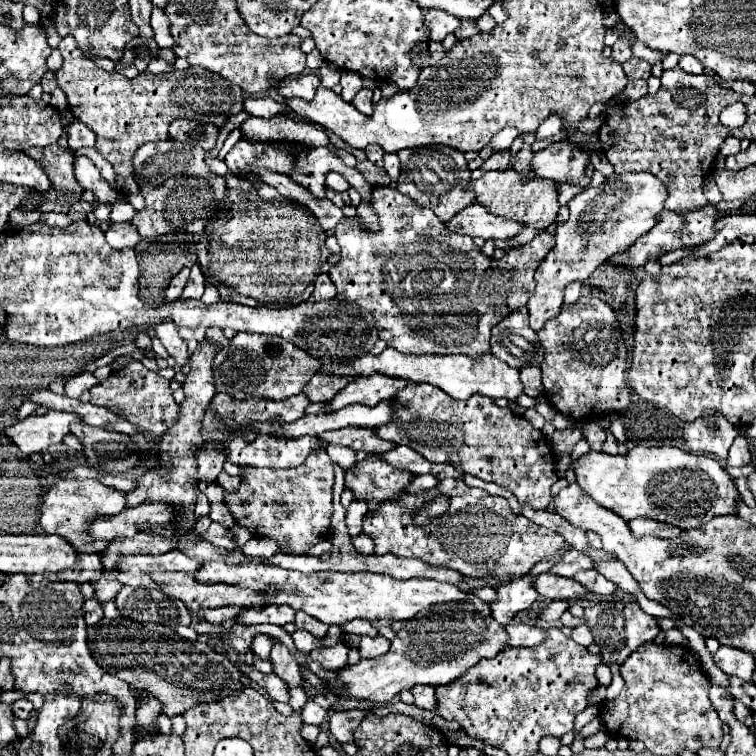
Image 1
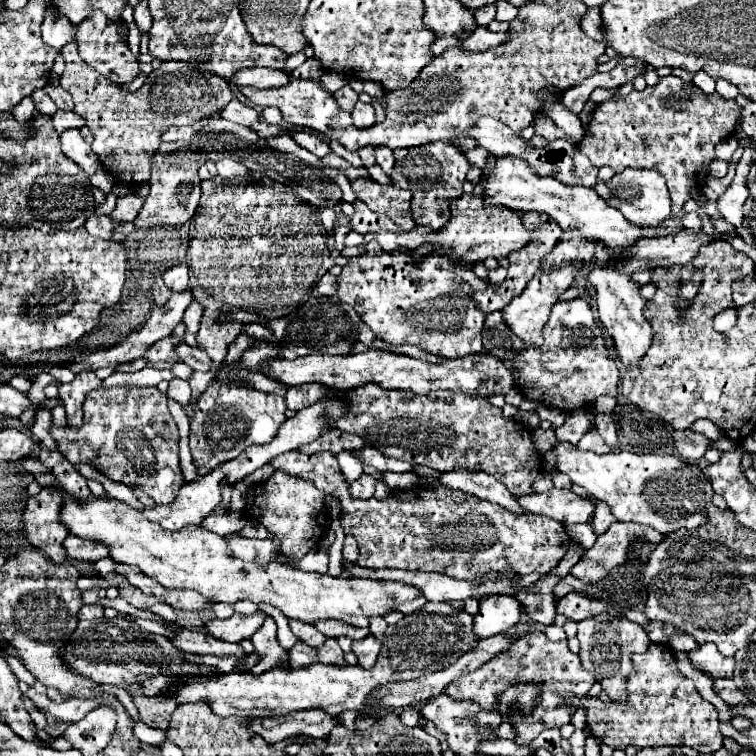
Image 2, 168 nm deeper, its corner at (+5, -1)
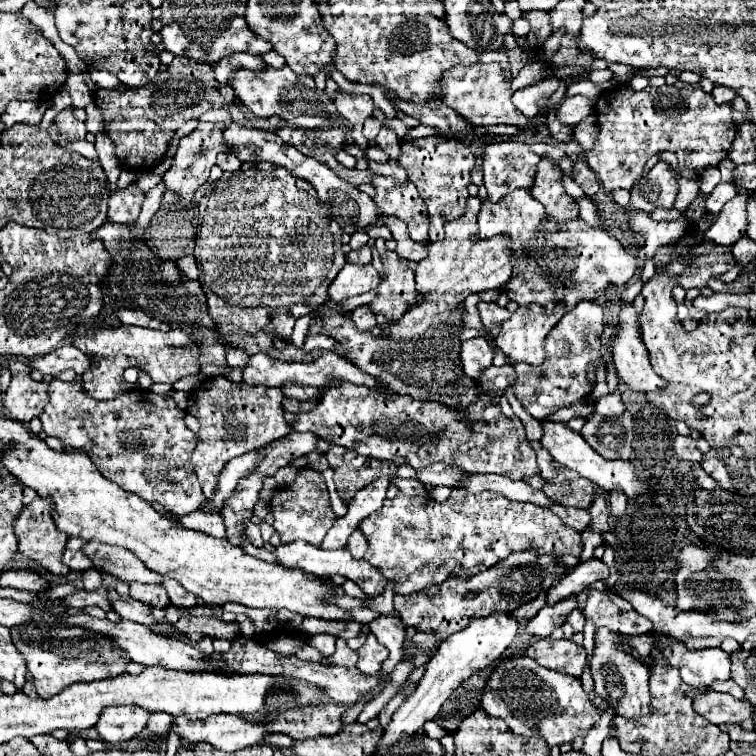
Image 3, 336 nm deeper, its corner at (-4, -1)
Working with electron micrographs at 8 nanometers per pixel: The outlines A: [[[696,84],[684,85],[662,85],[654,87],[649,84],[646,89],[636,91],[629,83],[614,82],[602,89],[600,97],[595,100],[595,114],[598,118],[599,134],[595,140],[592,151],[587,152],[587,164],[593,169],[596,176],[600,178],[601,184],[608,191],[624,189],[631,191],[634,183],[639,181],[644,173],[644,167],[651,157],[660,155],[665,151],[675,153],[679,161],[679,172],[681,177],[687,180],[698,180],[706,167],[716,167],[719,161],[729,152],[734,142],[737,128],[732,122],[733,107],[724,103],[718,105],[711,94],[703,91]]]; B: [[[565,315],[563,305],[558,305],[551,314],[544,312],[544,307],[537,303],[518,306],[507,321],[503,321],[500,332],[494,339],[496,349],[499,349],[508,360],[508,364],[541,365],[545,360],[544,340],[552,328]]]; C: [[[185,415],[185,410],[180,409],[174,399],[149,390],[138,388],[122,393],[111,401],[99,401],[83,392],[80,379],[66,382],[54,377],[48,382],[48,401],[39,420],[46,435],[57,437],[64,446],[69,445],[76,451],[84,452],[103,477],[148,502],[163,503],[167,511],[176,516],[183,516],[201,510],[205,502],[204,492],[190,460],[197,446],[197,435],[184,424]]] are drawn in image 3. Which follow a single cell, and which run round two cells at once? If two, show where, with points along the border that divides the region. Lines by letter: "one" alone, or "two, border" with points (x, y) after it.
A: one
B: one
C: one

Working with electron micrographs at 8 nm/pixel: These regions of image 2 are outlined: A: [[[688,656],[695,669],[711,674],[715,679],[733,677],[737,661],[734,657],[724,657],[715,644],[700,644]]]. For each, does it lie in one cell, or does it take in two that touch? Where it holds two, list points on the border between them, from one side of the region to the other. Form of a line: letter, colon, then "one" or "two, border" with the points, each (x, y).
A: one

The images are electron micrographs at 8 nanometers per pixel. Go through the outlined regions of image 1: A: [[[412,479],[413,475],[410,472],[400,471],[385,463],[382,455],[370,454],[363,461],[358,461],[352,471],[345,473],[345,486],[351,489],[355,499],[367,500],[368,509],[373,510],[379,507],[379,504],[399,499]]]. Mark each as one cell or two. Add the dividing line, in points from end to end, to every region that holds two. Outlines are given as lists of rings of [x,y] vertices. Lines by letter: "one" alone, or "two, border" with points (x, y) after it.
A: one

